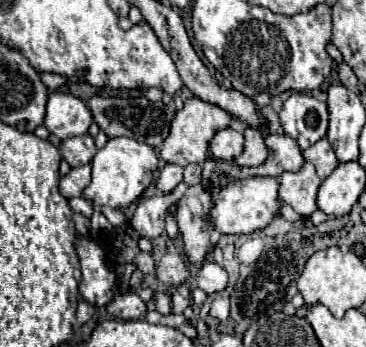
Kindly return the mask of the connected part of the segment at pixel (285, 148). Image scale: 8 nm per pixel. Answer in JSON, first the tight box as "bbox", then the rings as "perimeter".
{"bbox":[210,134,304,178],"perimeter":[[[266,134],[266,144],[270,150],[270,156],[260,168],[228,168],[228,162],[218,162],[210,154],[210,158],[218,164],[222,172],[232,172],[236,178],[250,178],[250,176],[280,176],[284,172],[298,172],[304,166],[302,150],[298,148],[296,140],[292,140],[286,134]]]}

